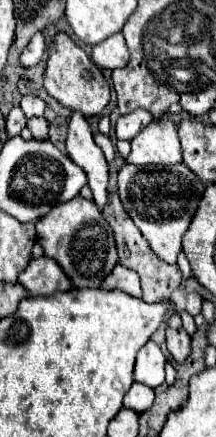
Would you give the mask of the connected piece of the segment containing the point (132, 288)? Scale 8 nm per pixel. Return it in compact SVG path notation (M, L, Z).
M115 266L115 270L107 276L107 282L101 286L103 290L121 290L129 296L141 298L141 286L139 286L139 276L125 268L125 266Z

